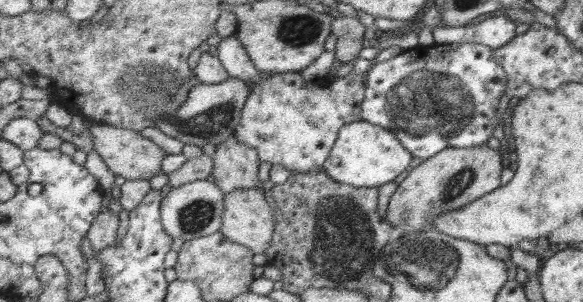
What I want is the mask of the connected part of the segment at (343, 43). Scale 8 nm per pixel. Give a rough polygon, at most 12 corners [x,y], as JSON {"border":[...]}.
{"border":[[337,17],[332,24],[337,60],[357,58],[365,26],[357,17]]}

